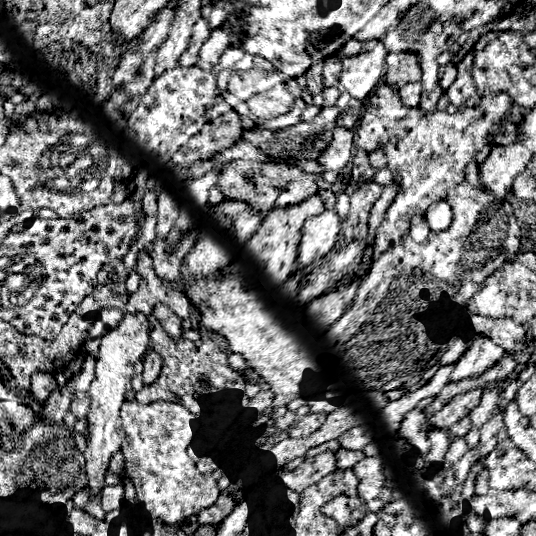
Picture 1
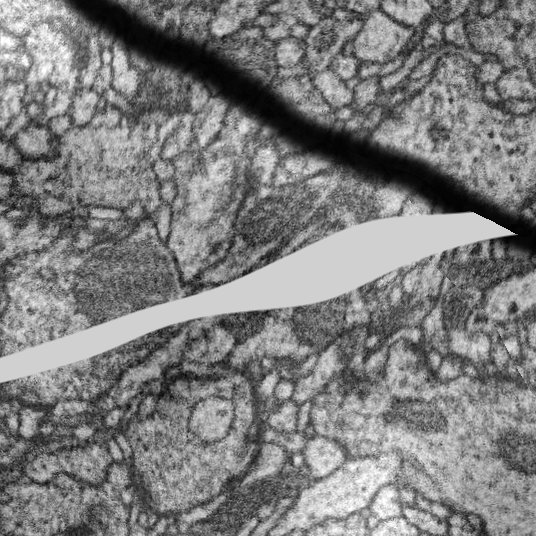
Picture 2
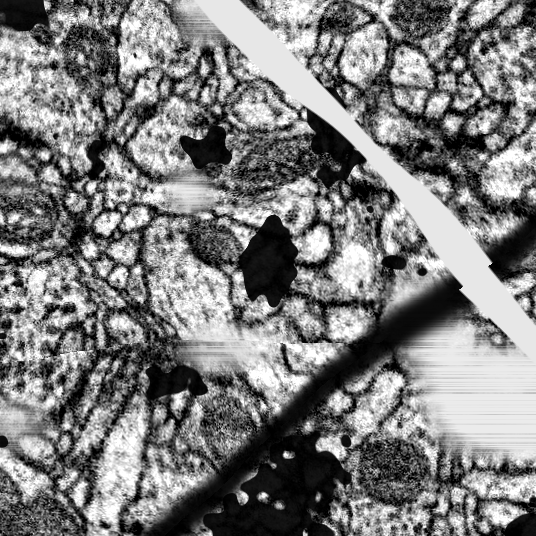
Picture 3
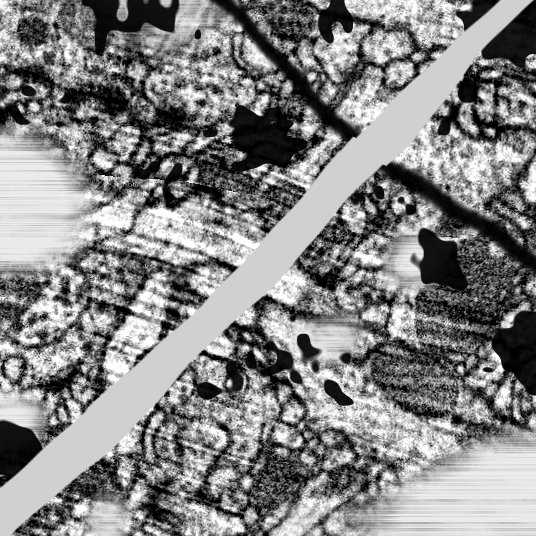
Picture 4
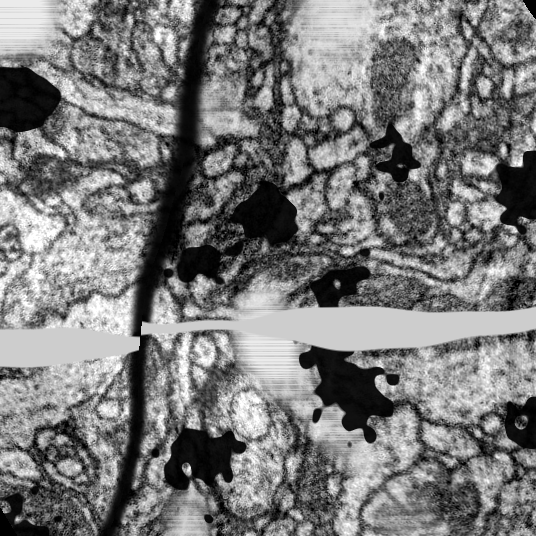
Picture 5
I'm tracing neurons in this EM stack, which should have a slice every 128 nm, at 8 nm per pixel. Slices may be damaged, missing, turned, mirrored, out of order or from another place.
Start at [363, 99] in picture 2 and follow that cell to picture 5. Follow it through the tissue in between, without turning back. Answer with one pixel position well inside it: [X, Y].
[261, 36]

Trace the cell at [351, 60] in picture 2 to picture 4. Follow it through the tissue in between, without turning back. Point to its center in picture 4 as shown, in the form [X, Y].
[305, 47]

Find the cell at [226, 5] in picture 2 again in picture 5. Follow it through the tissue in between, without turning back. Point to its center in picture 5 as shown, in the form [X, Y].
[167, 38]

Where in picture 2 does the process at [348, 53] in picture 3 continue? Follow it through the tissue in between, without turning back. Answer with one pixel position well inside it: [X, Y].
[381, 39]

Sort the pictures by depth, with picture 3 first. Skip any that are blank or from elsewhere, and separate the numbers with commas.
3, 1, 4, 5, 2

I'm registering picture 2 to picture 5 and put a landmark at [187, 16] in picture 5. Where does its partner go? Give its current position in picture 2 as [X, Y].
[248, 11]

